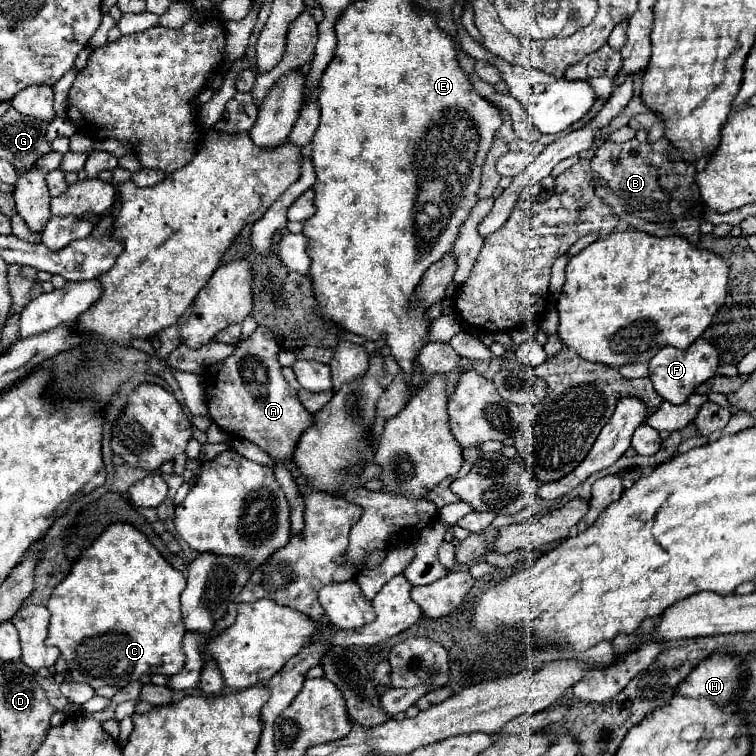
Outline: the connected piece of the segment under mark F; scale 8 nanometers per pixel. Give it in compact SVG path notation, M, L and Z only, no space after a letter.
M696 339L688 349L676 349L676 347L664 347L650 359L650 381L656 389L656 393L674 405L684 403L684 399L704 381L716 375L718 369L718 351L706 341Z

